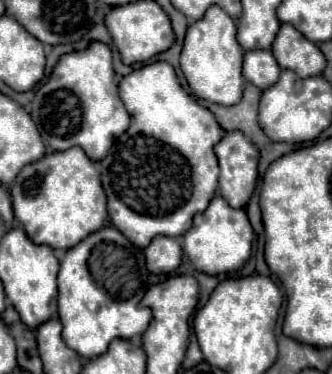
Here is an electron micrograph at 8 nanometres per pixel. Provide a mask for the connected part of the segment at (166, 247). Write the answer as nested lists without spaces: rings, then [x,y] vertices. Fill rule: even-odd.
[[[159,235],[143,249],[145,265],[151,273],[171,273],[181,263],[181,245],[173,237]]]

